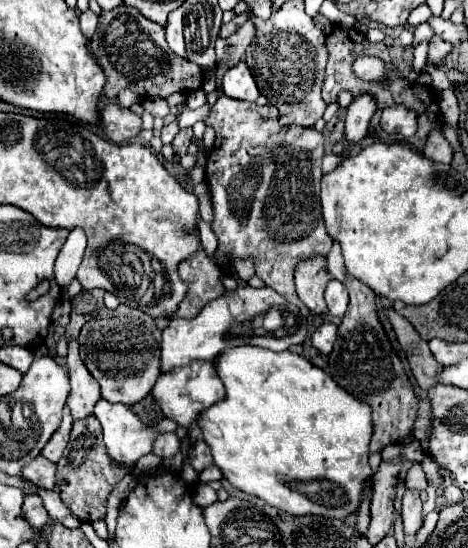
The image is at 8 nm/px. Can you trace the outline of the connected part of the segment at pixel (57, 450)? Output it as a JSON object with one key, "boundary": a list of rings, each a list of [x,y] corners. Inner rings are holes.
{"boundary":[[[65,407],[65,409],[63,409],[63,421],[61,421],[59,429],[51,435],[51,439],[47,441],[47,445],[45,445],[43,451],[41,451],[41,455],[43,455],[45,459],[49,459],[49,461],[53,461],[53,463],[57,463],[57,461],[61,459],[63,449],[65,449],[65,445],[67,445],[67,441],[69,441],[71,423],[73,423],[73,417],[71,417],[69,409]]]}

